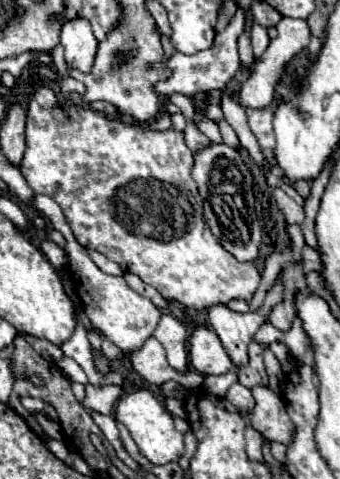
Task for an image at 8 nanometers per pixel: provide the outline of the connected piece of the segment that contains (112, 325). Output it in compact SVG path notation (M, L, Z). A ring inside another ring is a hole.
M35 196L33 198L33 204L35 208L45 214L53 228L59 230L65 238L67 238L67 254L69 254L69 276L73 278L73 282L81 282L81 278L85 278L85 272L89 272L89 286L93 286L93 292L89 290L77 290L77 294L81 294L81 302L85 306L85 314L89 316L91 324L93 324L93 330L89 332L89 342L93 350L101 350L101 336L103 334L105 338L109 338L113 344L117 344L121 350L125 352L133 352L137 348L143 346L143 342L153 336L155 328L157 328L157 322L161 318L161 312L159 308L145 296L137 294L135 290L131 290L123 276L109 276L105 272L101 272L93 260L87 256L85 248L81 244L77 244L77 240L73 238L73 232L69 230L69 226L65 226L65 220L61 218L61 208L57 206L57 202L53 202L49 196Z

